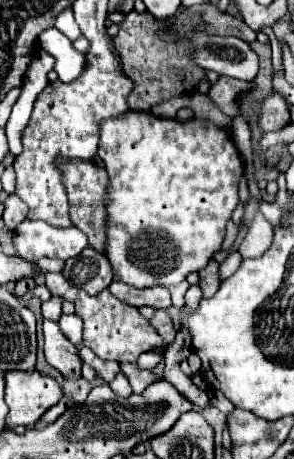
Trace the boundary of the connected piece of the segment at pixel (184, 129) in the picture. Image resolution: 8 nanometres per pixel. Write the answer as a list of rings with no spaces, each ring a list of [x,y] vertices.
[[[129,111],[117,119],[107,119],[105,123],[101,123],[99,135],[101,135],[99,157],[103,159],[105,169],[109,173],[109,207],[107,207],[107,211],[109,211],[109,251],[105,255],[111,261],[113,273],[121,281],[125,281],[133,287],[155,287],[155,285],[169,287],[169,285],[181,283],[187,273],[199,271],[201,267],[205,267],[205,263],[213,257],[213,253],[221,249],[223,237],[225,237],[225,223],[231,219],[231,211],[239,203],[237,185],[239,185],[239,177],[243,171],[243,163],[241,163],[241,157],[233,145],[231,135],[225,131],[219,131],[209,121],[191,119],[191,121],[179,123],[177,119],[159,119],[151,113],[137,113],[137,111]]]

